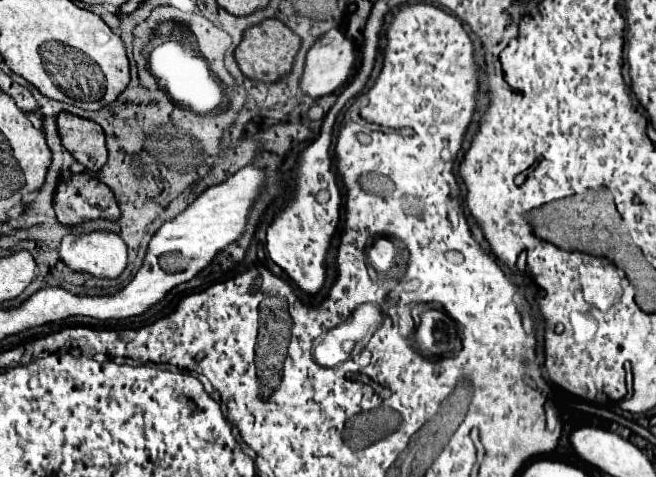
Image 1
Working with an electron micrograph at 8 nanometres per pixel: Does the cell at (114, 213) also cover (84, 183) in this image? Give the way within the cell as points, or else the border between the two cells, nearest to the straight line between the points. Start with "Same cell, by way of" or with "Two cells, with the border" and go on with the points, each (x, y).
Same cell, by way of (114, 206)

